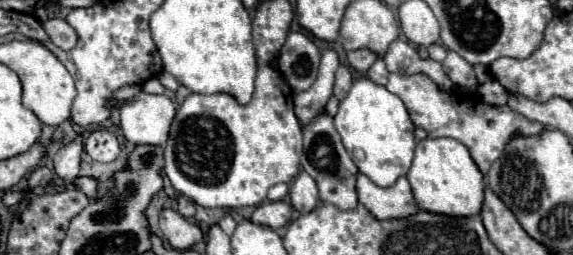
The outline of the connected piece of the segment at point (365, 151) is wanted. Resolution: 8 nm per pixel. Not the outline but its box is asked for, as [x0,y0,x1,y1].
[334,77,416,187]

